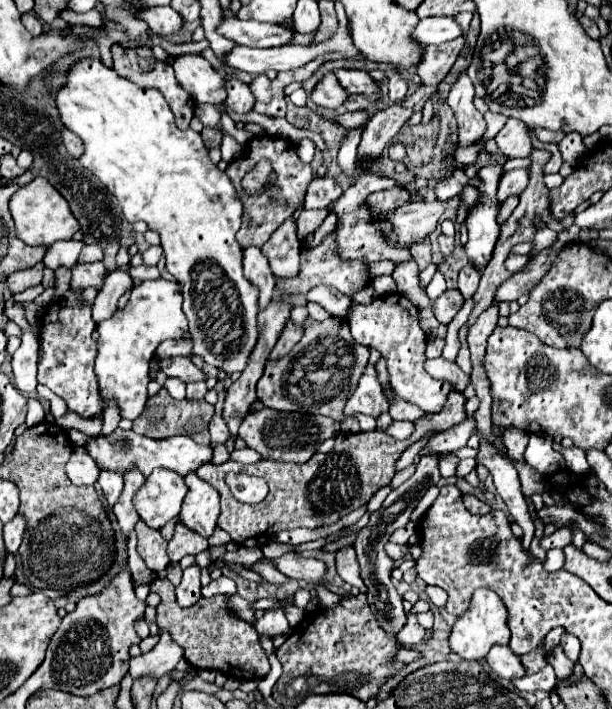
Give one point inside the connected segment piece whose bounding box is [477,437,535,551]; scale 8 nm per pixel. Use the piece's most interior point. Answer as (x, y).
(505, 477)

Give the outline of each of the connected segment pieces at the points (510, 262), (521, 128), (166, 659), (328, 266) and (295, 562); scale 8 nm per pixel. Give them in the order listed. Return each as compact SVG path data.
M509 255L505 261L505 269L509 273L517 273L527 265L527 261L529 261L529 257L525 257L525 255Z
M509 117L503 129L497 133L495 143L499 153L503 153L505 157L529 157L533 149L525 123L513 117Z
M161 631L159 643L149 653L131 657L129 675L133 677L133 681L139 677L159 679L159 677L171 673L175 669L175 665L179 663L179 659L183 659L183 649L179 649L179 645L175 645L175 641L171 641L171 635L167 631Z
M337 229L331 231L329 235L325 235L323 241L319 245L315 245L315 247L303 245L299 257L301 257L301 261L299 261L297 277L289 277L289 279L277 277L277 281L275 281L275 289L281 291L285 297L307 295L317 285L329 285L329 287L339 289L347 297L353 297L357 291L361 291L365 285L371 283L367 263L363 263L359 259L341 259L339 257L339 253L337 253Z
M285 553L283 557L275 559L275 567L291 579L303 579L309 583L323 581L323 577L327 573L327 565L323 561L307 559L307 557L301 557L297 553Z

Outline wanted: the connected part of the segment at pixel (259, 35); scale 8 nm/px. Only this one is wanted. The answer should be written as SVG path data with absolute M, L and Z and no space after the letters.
M227 17L227 21L219 27L219 31L229 35L231 39L239 41L239 45L249 45L249 47L289 45L289 41L295 37L293 29L287 31L285 27L279 27L279 25L241 21L235 17Z

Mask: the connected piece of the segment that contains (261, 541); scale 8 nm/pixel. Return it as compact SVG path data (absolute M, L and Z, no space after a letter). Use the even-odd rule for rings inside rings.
M453 391L449 393L449 399L441 413L431 415L431 419L427 421L423 419L417 421L415 433L411 435L409 441L397 441L383 431L369 431L369 433L347 431L335 437L335 447L331 455L315 453L315 457L311 457L303 465L291 465L281 461L257 461L251 465L241 465L229 459L223 465L205 463L197 469L197 475L219 491L221 515L217 525L231 535L231 541L235 541L241 547L263 547L269 541L273 541L275 535L281 531L293 531L297 527L315 529L315 527L337 523L341 517L365 505L377 489L391 483L395 475L395 461L401 457L405 447L421 439L427 431L435 431L435 429L445 431L465 419L467 419L465 397L459 391ZM229 471L247 473L265 479L269 485L267 497L257 505L245 505L237 501L225 483L225 475Z

